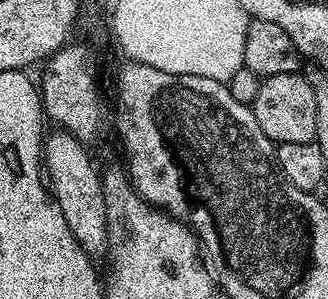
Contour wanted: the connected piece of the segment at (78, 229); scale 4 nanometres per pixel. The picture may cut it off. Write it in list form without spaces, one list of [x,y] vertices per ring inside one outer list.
[[[55,133],[59,134],[46,135],[41,155],[45,163],[45,174],[49,179],[49,189],[65,216],[65,224],[69,224],[69,232],[73,232],[85,253],[98,256],[108,249],[108,195],[103,195],[103,182],[99,179],[99,170],[95,167],[90,152],[79,143],[82,141],[74,134]]]

